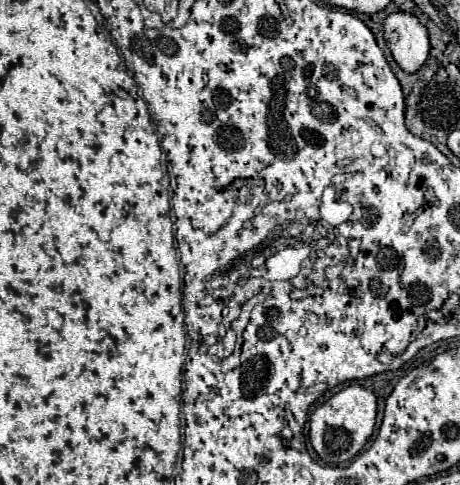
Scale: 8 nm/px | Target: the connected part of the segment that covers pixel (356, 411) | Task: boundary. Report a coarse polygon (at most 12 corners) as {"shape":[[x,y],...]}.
{"shape":[[348,385],[310,417],[320,459],[342,465],[376,425],[376,397]]}

